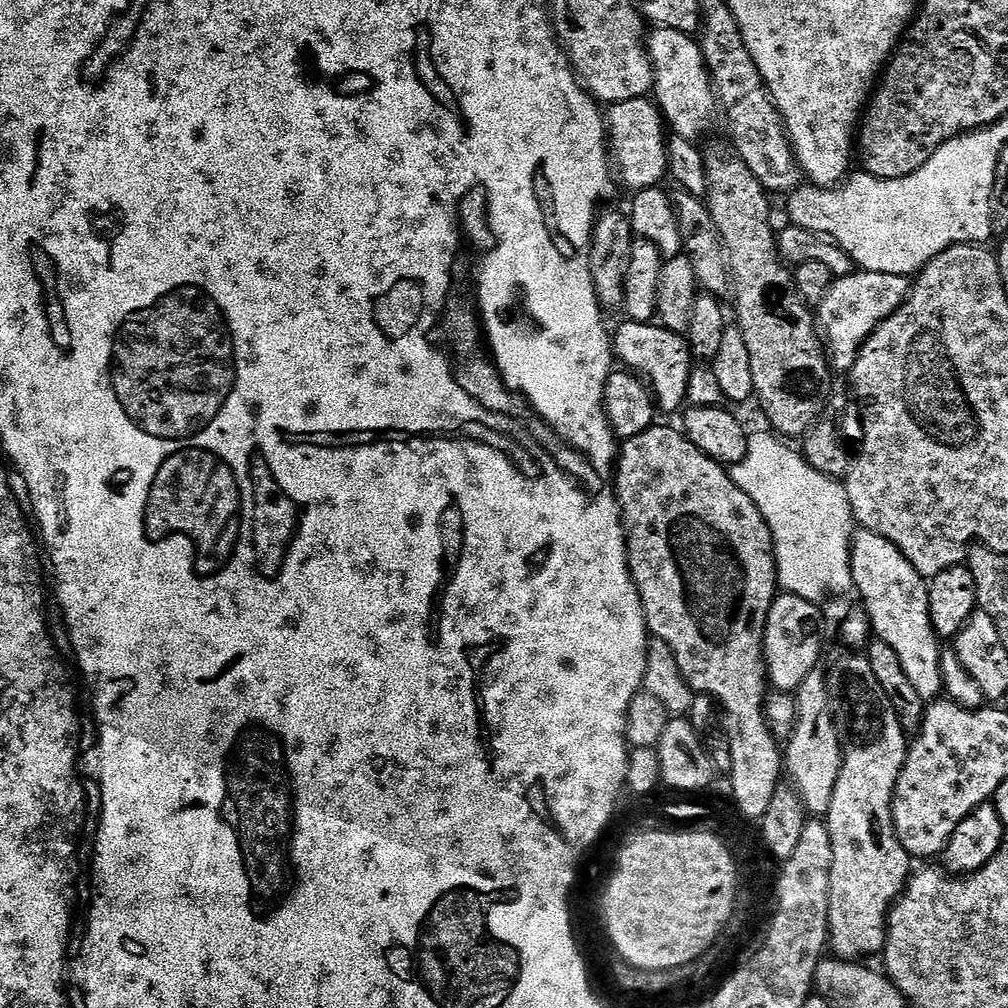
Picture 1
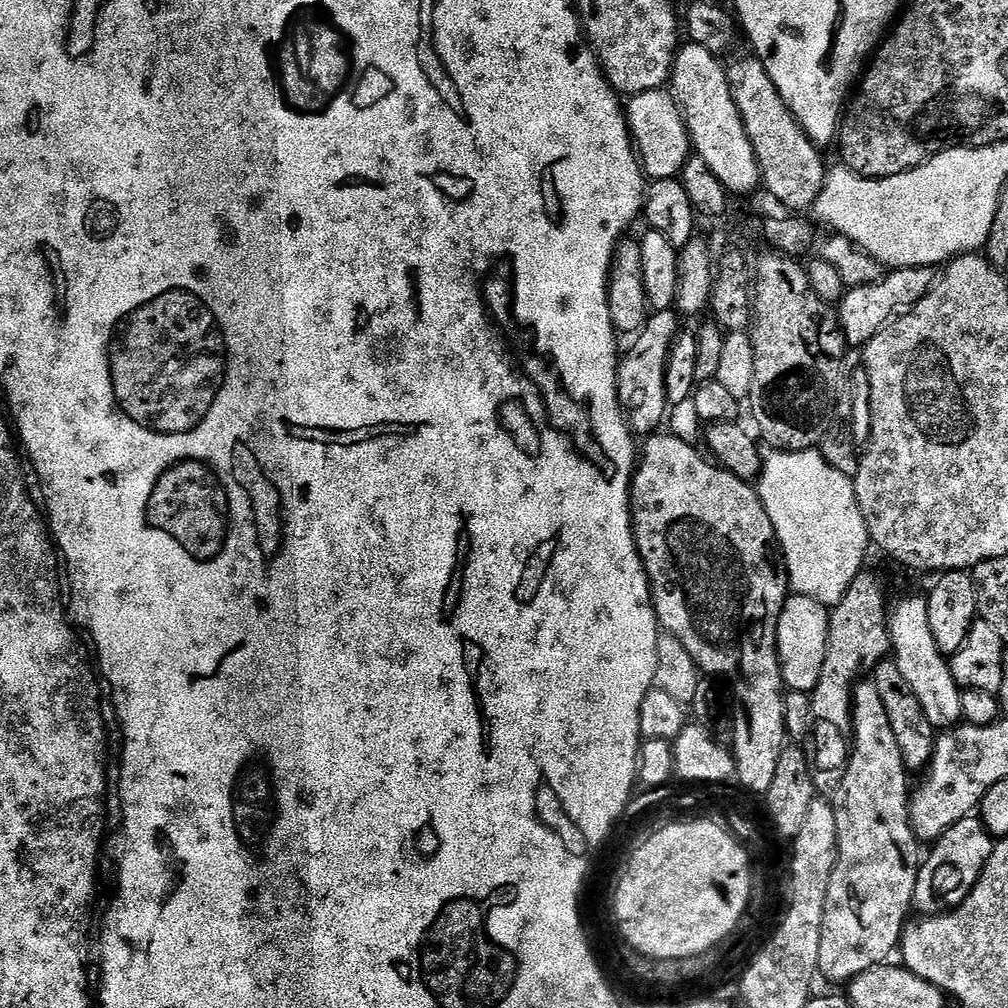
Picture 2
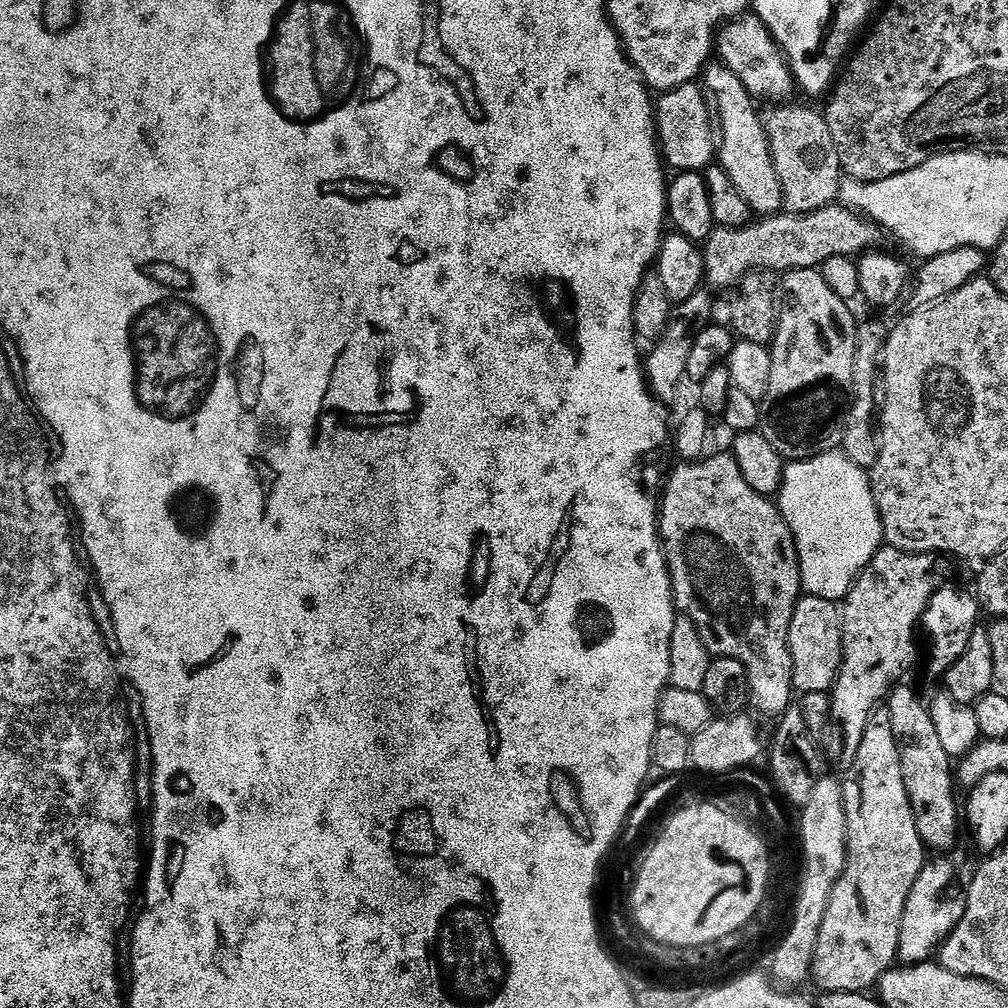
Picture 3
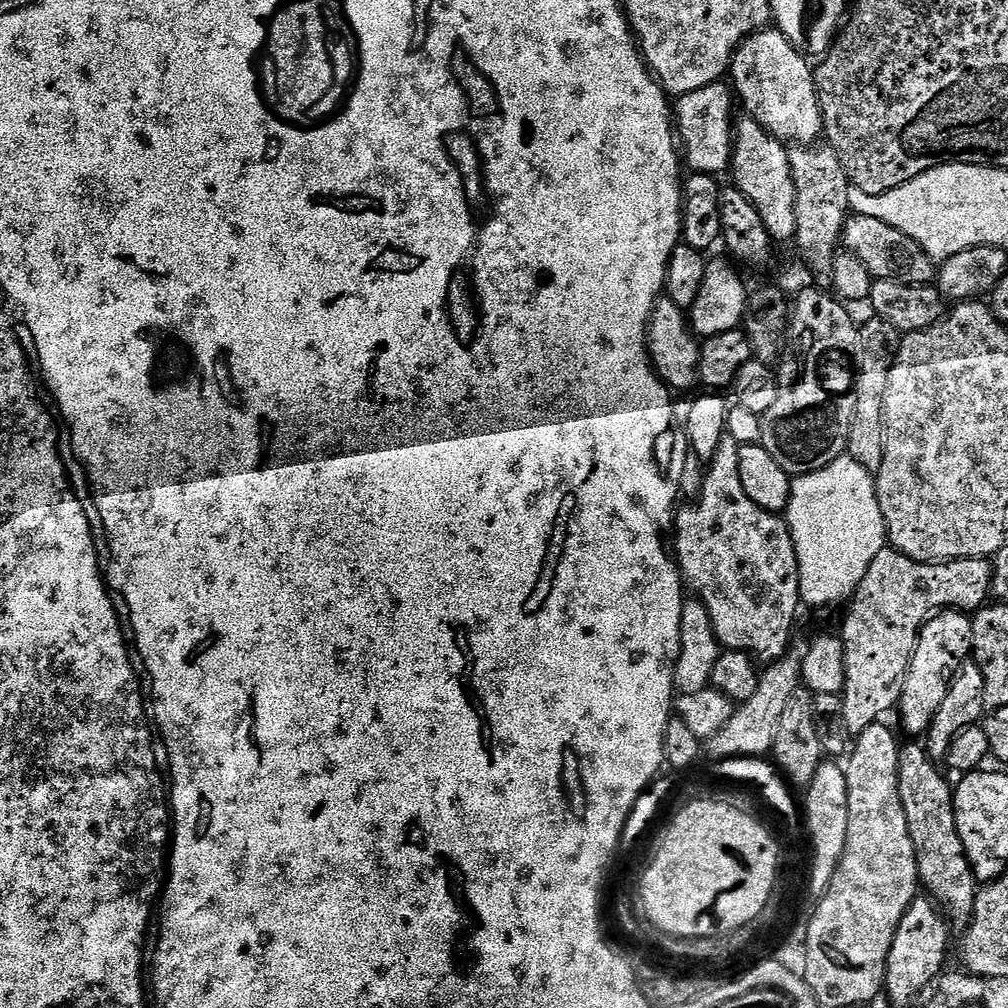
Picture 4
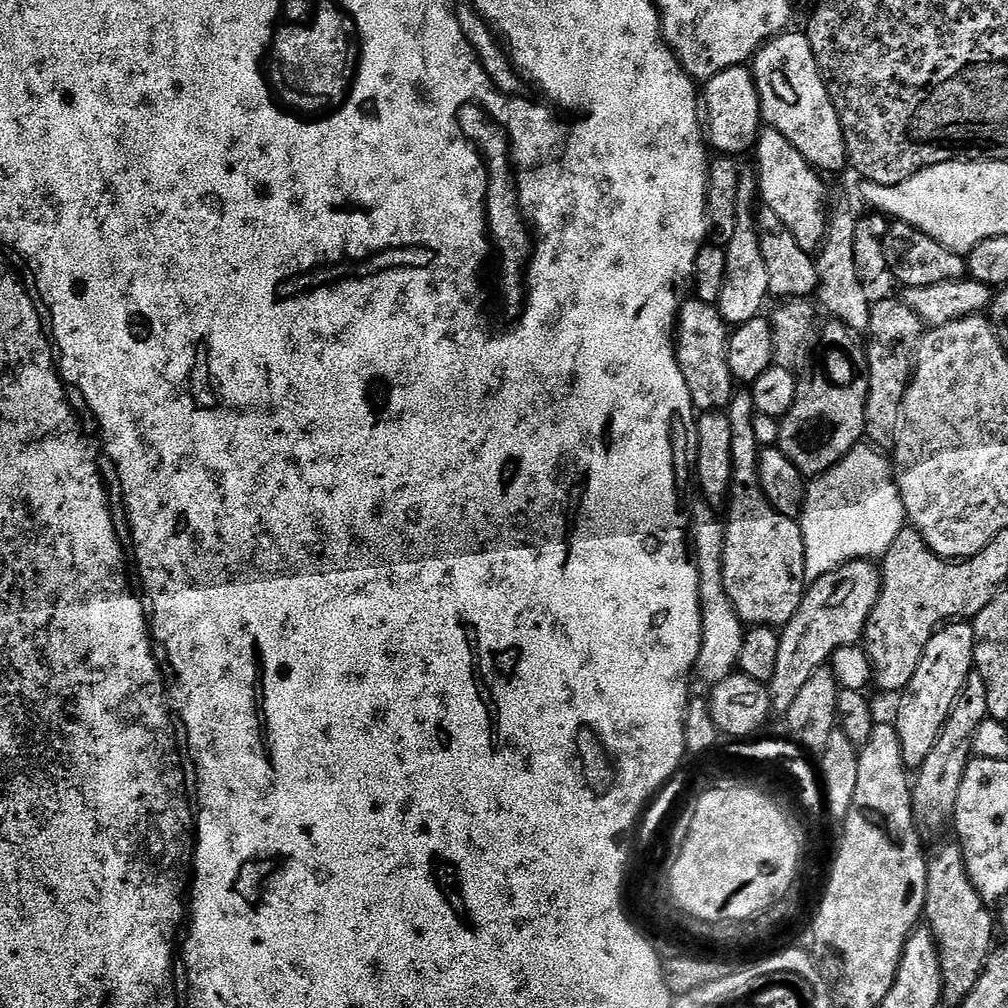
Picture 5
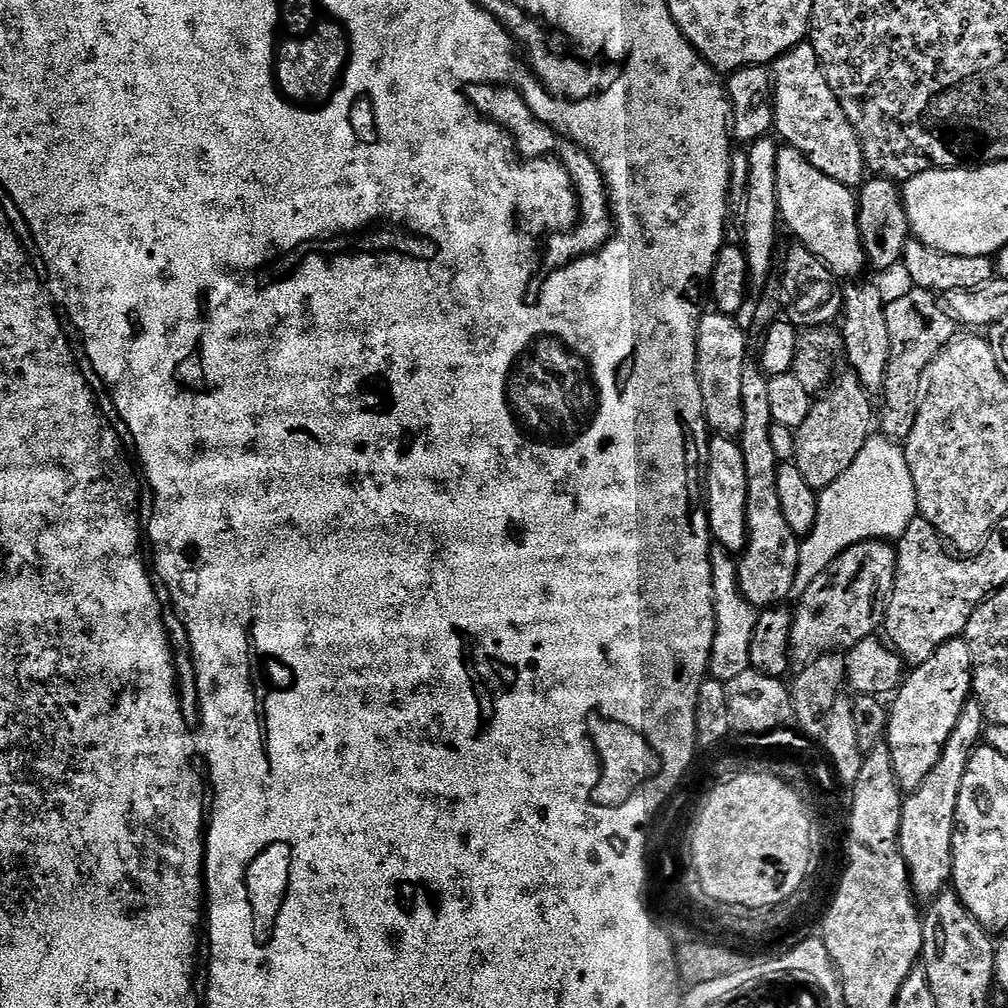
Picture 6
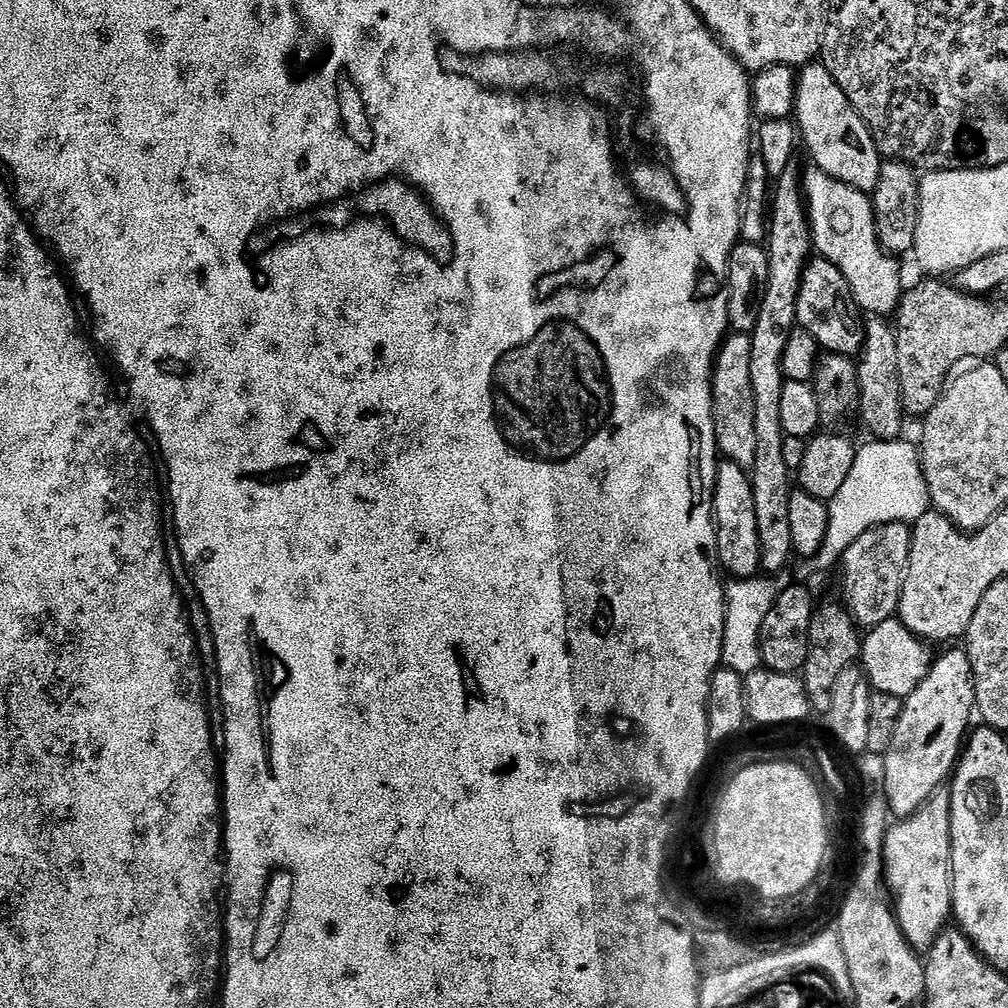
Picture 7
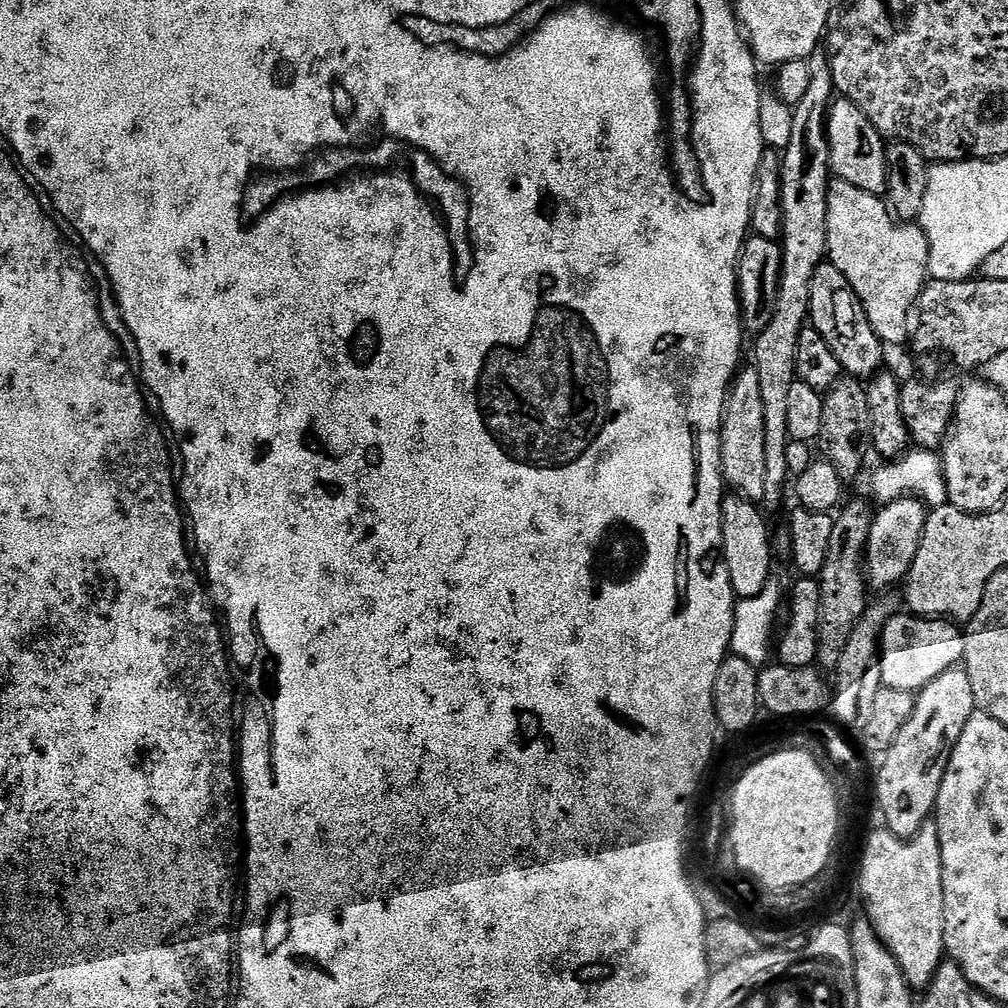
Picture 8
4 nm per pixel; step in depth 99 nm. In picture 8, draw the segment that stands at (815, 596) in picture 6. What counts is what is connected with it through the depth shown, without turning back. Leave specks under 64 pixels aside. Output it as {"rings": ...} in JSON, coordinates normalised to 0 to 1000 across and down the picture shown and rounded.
{"rings":[[[897,492],[876,501],[865,513],[859,549],[859,574],[866,584],[885,583],[900,572],[911,550],[913,535],[921,517],[922,501],[907,492]]]}

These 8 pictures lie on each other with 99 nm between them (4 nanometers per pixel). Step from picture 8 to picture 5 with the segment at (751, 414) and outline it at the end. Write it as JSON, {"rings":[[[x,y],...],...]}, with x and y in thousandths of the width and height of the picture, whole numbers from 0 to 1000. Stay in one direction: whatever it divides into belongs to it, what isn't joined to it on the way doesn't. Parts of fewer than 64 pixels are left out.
{"rings":[[[693,296],[678,299],[673,314],[671,334],[671,354],[685,383],[685,395],[695,410],[721,406],[728,392],[728,374],[722,361],[722,338],[724,322],[718,317],[709,301]]]}

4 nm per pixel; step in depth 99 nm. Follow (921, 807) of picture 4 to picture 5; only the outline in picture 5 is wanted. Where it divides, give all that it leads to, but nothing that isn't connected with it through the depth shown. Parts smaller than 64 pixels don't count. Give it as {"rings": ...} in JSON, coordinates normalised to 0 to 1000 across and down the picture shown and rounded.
{"rings":[[[951,836],[937,837],[926,849],[920,850],[919,895],[916,912],[931,942],[935,958],[937,992],[951,998],[965,982],[975,958],[986,941],[986,905],[966,883]]]}

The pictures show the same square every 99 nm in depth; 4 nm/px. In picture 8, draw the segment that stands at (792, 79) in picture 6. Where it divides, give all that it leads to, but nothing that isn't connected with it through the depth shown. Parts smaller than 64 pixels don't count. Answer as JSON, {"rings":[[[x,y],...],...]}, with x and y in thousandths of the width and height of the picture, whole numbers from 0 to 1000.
{"rings":[[[833,97],[826,102],[825,112],[821,114],[821,143],[825,153],[825,171],[832,178],[860,190],[880,191],[883,172],[878,136],[847,100]]]}

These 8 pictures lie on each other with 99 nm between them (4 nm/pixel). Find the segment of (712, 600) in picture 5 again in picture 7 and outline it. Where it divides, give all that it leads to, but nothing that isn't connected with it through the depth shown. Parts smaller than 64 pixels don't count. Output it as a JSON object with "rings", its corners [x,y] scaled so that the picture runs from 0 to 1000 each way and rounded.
{"rings":[[[783,566],[769,568],[767,571],[753,570],[740,575],[723,574],[719,578],[718,598],[720,617],[718,618],[718,635],[714,650],[717,662],[741,671],[753,666],[756,661],[754,631],[756,619],[764,603],[771,595],[772,589],[782,584],[786,578]]]}

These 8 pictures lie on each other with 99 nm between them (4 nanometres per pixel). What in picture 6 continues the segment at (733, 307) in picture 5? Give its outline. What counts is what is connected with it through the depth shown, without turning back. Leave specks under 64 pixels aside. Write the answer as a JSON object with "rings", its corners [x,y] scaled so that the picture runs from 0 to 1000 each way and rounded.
{"rings":[[[764,135],[747,140],[742,147],[744,177],[741,179],[741,196],[736,208],[736,245],[741,254],[743,283],[747,289],[757,289],[762,283],[762,274],[770,248],[770,226],[773,227],[771,204],[771,153],[773,142]]]}

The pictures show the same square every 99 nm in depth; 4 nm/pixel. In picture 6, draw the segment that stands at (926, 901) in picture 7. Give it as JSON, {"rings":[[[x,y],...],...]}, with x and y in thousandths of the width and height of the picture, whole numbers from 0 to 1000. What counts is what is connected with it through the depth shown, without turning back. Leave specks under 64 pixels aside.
{"rings":[[[962,692],[954,700],[954,708],[950,712],[946,724],[942,724],[942,732],[938,732],[938,740],[935,744],[935,752],[911,784],[900,787],[896,791],[893,804],[893,846],[901,860],[901,871],[905,874],[905,883],[910,890],[924,891],[938,884],[944,871],[944,825],[948,822],[948,805],[950,804],[950,784],[954,784],[954,772],[958,772],[958,760],[964,751],[964,745],[973,741],[978,721],[974,700],[966,692]]]}

